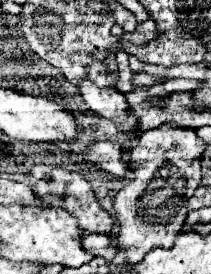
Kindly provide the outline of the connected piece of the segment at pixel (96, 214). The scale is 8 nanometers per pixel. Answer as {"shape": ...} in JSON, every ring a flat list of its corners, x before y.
{"shape":[[38,164,38,166,32,168,30,176,34,178,34,192,36,192,36,196,42,202,52,204,56,208,64,208,66,212,72,212,72,216,78,218,80,228,86,230,86,232,92,232,92,234,110,234,110,230,114,226,114,220,98,204,92,188,90,188,90,182,82,174,72,172,72,170,66,170,66,168,60,168,60,166,44,166,44,164]]}

